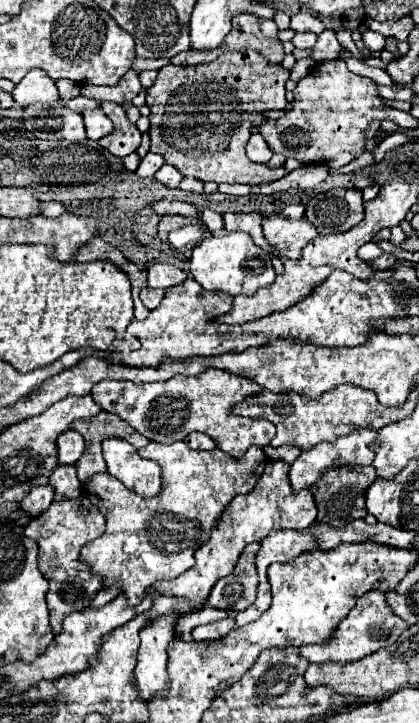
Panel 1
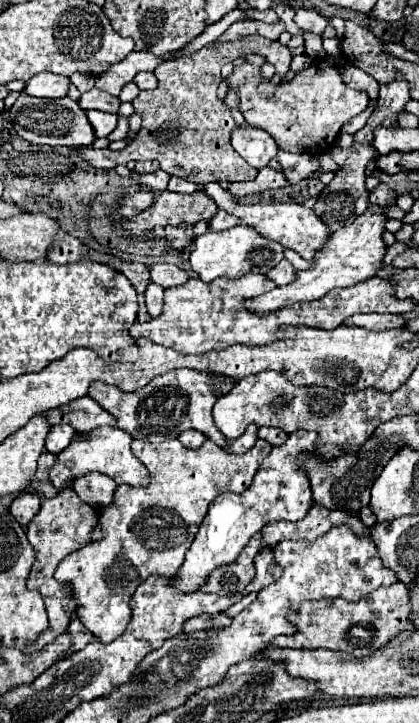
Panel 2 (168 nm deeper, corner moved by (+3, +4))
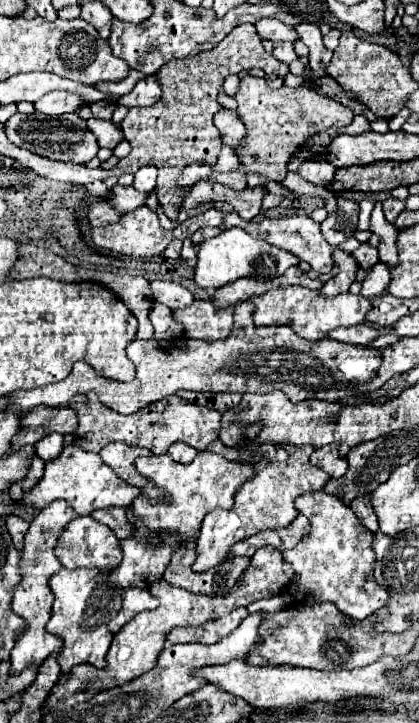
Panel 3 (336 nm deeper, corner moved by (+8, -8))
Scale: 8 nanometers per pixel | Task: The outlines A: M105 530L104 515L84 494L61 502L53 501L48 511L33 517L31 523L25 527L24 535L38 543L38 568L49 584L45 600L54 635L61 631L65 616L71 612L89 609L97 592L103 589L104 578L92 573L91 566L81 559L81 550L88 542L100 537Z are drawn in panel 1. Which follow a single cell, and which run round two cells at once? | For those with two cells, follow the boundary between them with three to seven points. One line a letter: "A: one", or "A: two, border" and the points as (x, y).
A: one

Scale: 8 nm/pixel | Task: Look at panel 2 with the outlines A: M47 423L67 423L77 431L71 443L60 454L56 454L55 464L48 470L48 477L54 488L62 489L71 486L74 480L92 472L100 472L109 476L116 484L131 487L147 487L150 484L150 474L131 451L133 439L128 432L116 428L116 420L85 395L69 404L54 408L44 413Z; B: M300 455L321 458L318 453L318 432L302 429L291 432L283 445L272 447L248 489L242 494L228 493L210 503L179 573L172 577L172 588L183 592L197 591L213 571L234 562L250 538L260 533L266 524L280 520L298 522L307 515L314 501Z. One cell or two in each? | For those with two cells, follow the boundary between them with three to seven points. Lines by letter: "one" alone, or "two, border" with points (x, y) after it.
A: two, border (115, 427), (104, 424), (90, 430), (77, 432)
B: one

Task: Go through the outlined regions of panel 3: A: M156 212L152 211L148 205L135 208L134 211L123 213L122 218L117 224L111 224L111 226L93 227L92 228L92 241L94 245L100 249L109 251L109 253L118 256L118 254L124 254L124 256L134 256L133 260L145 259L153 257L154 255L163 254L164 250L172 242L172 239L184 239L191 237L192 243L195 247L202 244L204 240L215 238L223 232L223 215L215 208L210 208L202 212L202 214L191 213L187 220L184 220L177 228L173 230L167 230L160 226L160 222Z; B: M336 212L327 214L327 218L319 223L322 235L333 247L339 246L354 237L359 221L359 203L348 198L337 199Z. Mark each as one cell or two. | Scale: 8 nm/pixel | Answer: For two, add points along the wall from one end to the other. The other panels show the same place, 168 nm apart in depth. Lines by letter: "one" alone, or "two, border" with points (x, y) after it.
A: two, border (222, 227), (217, 225), (200, 227), (190, 236)
B: one

